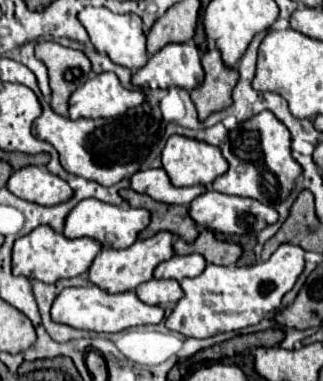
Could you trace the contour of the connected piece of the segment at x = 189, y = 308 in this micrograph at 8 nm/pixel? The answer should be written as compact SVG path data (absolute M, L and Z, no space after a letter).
M284 243L264 263L250 267L220 267L208 265L198 277L182 279L184 297L176 303L170 317L164 321L170 331L186 337L210 337L218 331L238 331L258 323L264 315L280 309L282 297L294 287L304 269L304 251L298 245Z

